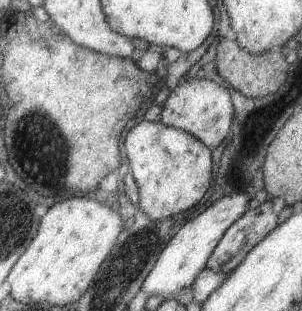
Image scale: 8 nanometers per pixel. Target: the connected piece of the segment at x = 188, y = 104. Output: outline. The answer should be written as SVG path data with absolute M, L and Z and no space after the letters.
M205 78L181 80L172 90L161 112L161 121L165 125L187 130L211 149L219 147L227 139L234 119L235 104L232 88Z

